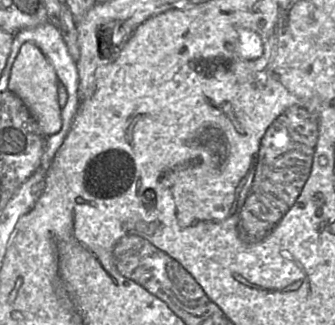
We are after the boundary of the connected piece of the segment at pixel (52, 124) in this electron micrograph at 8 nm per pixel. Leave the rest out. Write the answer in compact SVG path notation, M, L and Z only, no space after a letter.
M26 42L20 48L10 71L8 90L22 100L45 136L60 131L62 120L58 103L58 78L53 67L34 43Z

